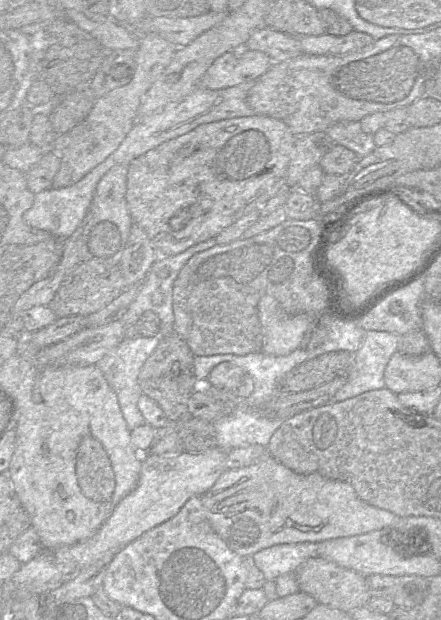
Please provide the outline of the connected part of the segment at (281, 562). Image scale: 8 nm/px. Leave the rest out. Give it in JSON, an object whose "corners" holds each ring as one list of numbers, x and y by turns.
{"corners":[[318,543,278,544,262,549,252,555,256,566,266,581,275,581,279,576,295,573,307,559,318,556]]}

